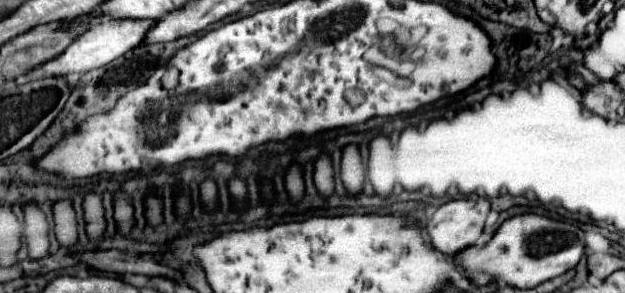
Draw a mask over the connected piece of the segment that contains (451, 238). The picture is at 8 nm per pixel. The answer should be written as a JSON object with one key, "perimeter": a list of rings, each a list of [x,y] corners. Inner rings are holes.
{"perimeter":[[[469,198],[449,200],[447,204],[439,206],[437,212],[431,216],[431,220],[427,222],[425,230],[431,238],[431,246],[447,258],[459,254],[461,250],[465,250],[469,246],[475,246],[483,234],[483,224],[485,224],[487,214],[489,214],[489,200],[483,200],[483,198],[479,198],[479,200],[469,200]]]}

